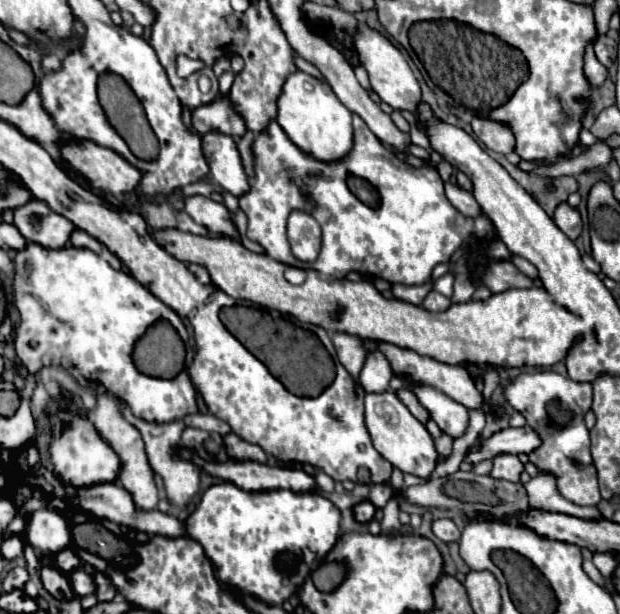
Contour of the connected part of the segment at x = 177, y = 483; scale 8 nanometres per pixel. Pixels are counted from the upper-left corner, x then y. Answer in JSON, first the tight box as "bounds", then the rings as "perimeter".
{"bounds":[120,404,200,508],"perimeter":[[[120,404],[120,408],[122,408],[124,418],[140,430],[140,434],[142,434],[142,438],[144,438],[144,442],[146,442],[148,462],[150,462],[152,470],[162,476],[164,486],[166,486],[168,500],[170,500],[176,508],[184,508],[184,506],[188,504],[188,500],[190,500],[190,498],[198,492],[198,488],[200,488],[200,468],[198,468],[194,462],[184,460],[184,458],[180,456],[180,442],[182,442],[182,432],[184,432],[186,426],[182,424],[182,420],[174,420],[174,422],[168,422],[168,424],[154,424],[154,422],[138,420],[138,418],[130,412],[130,408],[126,408],[126,404]]]}

